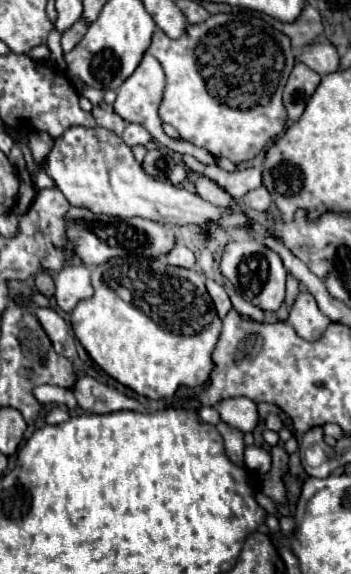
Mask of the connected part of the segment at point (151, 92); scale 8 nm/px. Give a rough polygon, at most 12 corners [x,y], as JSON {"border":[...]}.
{"border":[[145,53],[135,73],[119,87],[115,113],[127,123],[153,103],[159,119],[165,75]]}

